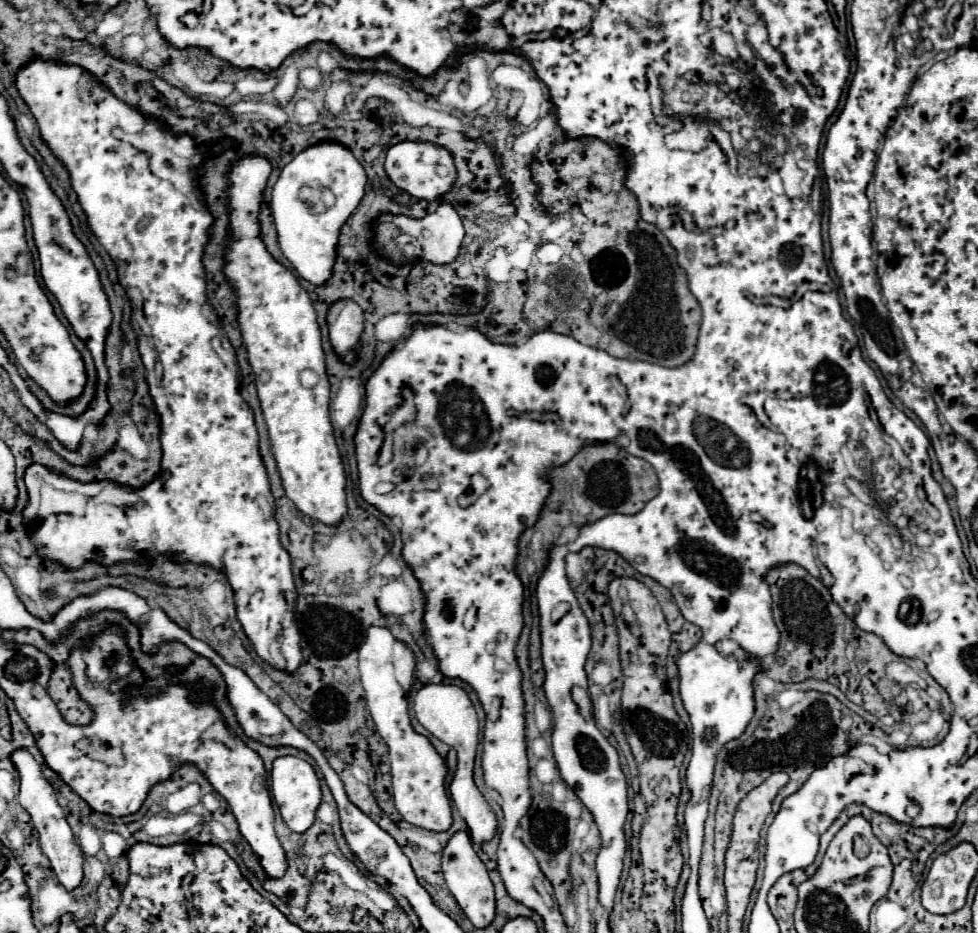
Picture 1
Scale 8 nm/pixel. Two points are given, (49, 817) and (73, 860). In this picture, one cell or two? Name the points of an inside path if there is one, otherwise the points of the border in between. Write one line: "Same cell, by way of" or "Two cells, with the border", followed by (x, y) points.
Same cell, by way of (58, 840)

